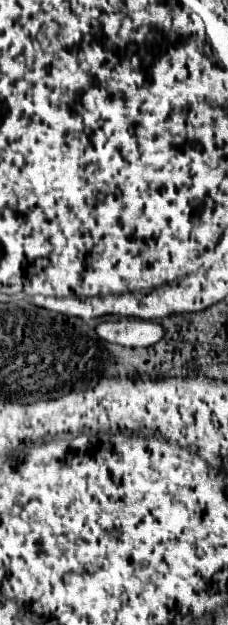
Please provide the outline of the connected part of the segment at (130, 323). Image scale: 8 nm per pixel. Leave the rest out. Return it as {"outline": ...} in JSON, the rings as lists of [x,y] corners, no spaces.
{"outline":[[[116,318],[106,320],[96,326],[98,336],[120,344],[120,346],[152,346],[158,340],[164,338],[164,326],[152,320],[140,320],[140,318]]]}

